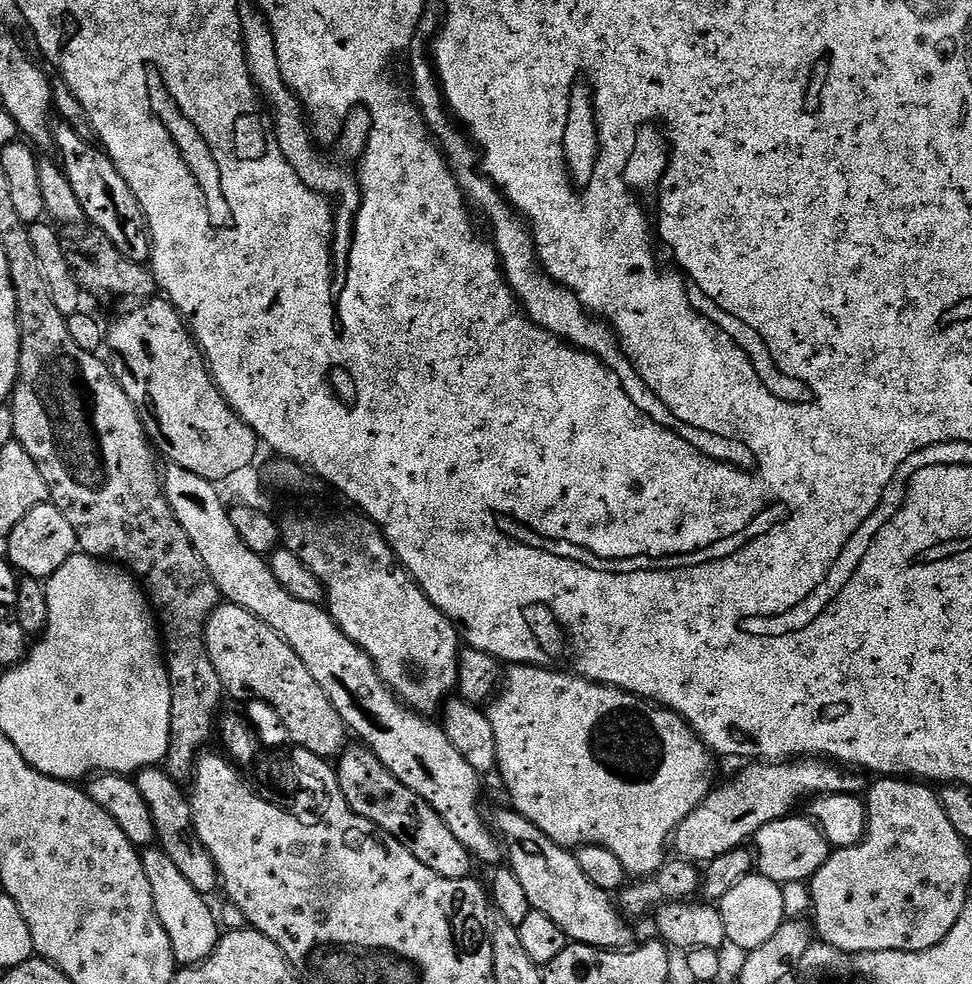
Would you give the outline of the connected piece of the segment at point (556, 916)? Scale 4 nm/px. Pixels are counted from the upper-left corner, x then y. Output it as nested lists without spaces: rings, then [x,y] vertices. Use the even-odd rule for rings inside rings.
[[[505,806],[490,816],[490,824],[494,829],[495,835],[502,841],[503,851],[506,853],[507,867],[511,868],[512,873],[522,882],[526,890],[526,898],[530,898],[530,906],[533,912],[546,914],[550,922],[554,922],[568,935],[569,941],[578,944],[589,944],[595,948],[615,948],[624,950],[633,943],[632,928],[627,919],[622,915],[619,907],[614,903],[613,897],[607,892],[598,890],[586,874],[582,874],[582,866],[578,866],[575,855],[569,849],[558,846],[538,826],[534,826],[522,815],[521,812]]]

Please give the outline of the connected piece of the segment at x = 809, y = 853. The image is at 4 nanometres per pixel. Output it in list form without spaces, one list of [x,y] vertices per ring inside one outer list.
[[[800,814],[785,816],[782,820],[775,820],[762,826],[762,830],[755,834],[755,844],[755,871],[781,886],[799,880],[811,881],[812,875],[822,870],[830,855],[830,845],[824,831],[811,819],[803,820]]]

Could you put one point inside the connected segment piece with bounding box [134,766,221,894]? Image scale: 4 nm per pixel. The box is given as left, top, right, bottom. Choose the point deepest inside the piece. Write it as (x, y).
(171, 808)

